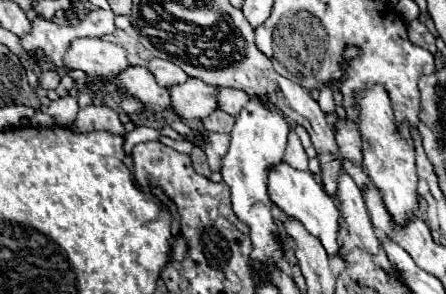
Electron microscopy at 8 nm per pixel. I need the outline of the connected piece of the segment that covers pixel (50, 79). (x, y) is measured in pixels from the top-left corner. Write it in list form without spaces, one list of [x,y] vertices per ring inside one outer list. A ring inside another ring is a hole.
[[[47,70],[47,72],[41,72],[41,74],[39,74],[39,80],[41,80],[41,86],[43,86],[43,88],[55,90],[55,88],[59,86],[59,82],[61,82],[61,76],[59,76],[59,72],[55,72],[55,70]]]

